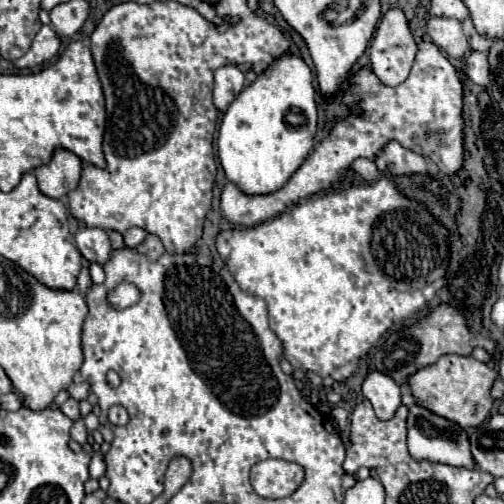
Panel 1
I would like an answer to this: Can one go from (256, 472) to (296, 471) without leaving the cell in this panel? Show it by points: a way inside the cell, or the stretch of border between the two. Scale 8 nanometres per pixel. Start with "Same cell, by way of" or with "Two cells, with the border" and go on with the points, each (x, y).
Same cell, by way of (280, 467)

